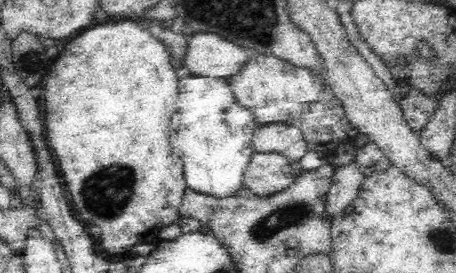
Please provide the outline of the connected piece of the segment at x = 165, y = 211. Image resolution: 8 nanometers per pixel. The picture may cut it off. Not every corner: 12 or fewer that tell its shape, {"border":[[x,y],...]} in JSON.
{"border":[[134,20],[46,76],[45,140],[109,254],[182,217],[175,67]]}

